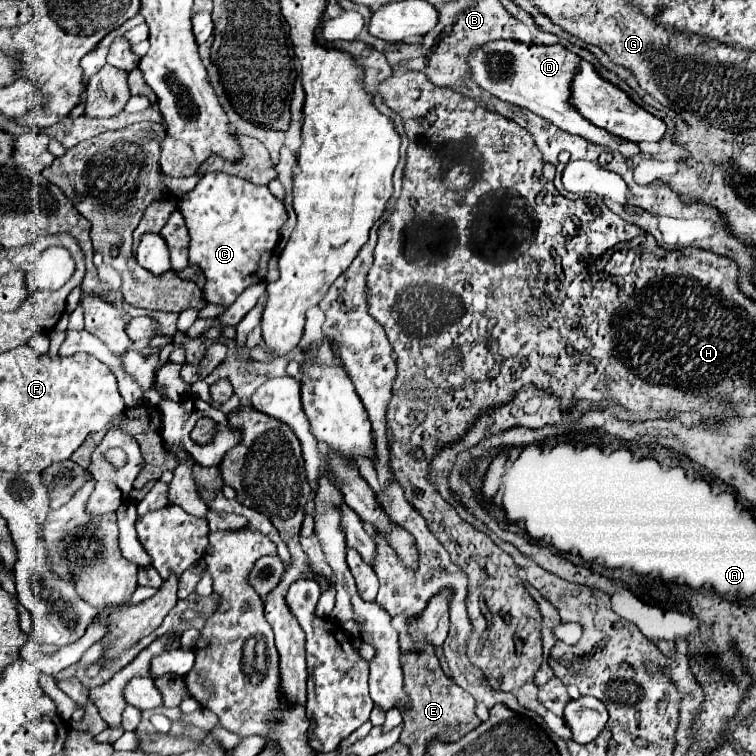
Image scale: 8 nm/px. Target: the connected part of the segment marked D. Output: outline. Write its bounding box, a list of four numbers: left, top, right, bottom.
[467,40,625,146]

